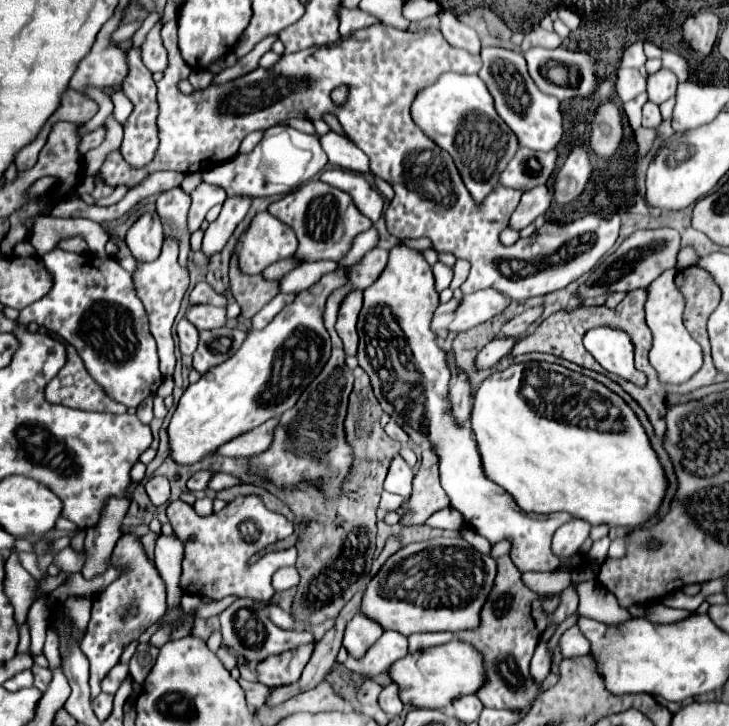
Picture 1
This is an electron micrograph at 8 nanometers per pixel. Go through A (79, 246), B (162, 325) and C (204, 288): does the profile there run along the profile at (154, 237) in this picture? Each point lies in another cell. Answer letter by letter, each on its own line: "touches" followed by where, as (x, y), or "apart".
A: apart
B: touches (156, 257)
C: apart

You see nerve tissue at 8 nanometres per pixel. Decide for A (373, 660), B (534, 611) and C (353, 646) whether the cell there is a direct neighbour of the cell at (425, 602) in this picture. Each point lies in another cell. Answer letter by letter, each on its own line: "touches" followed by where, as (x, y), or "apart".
A: touches (397, 632)
B: touches (483, 602)
C: touches (372, 620)

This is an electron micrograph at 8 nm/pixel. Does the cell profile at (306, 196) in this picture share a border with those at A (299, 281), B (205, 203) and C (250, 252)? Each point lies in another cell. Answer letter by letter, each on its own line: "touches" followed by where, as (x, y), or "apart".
A: touches (319, 259)
B: apart
C: touches (288, 226)

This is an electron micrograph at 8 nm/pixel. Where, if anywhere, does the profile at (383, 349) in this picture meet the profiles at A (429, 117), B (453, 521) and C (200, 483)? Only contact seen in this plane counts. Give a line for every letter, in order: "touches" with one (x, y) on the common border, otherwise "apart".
A: apart
B: touches (459, 513)
C: apart

